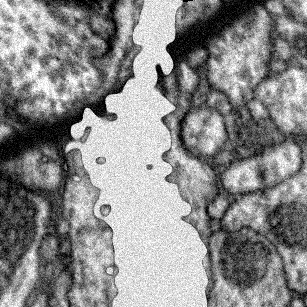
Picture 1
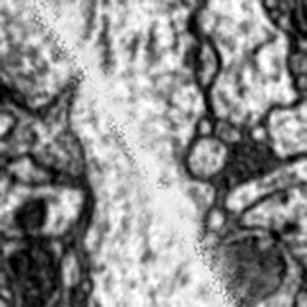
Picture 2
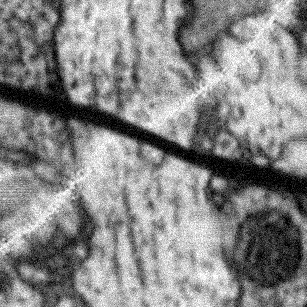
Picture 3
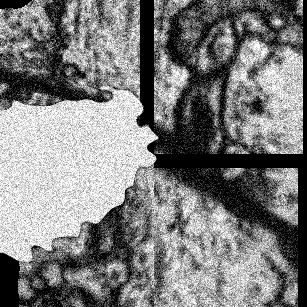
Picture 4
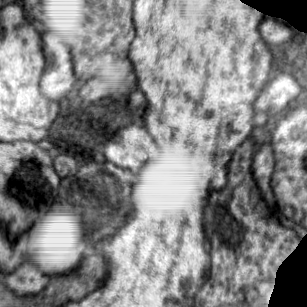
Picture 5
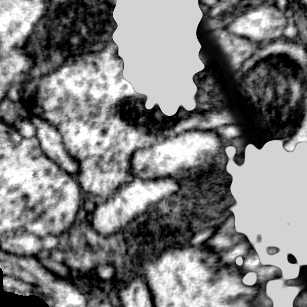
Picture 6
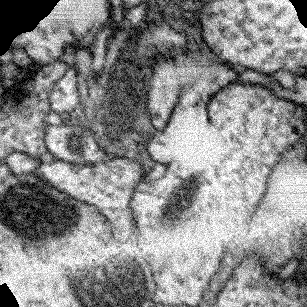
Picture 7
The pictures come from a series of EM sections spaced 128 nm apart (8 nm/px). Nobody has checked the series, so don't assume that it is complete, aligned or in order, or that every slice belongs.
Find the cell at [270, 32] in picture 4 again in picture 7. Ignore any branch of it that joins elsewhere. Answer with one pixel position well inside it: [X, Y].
[186, 218]

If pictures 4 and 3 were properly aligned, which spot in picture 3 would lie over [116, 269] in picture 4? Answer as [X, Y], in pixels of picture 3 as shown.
[77, 241]

